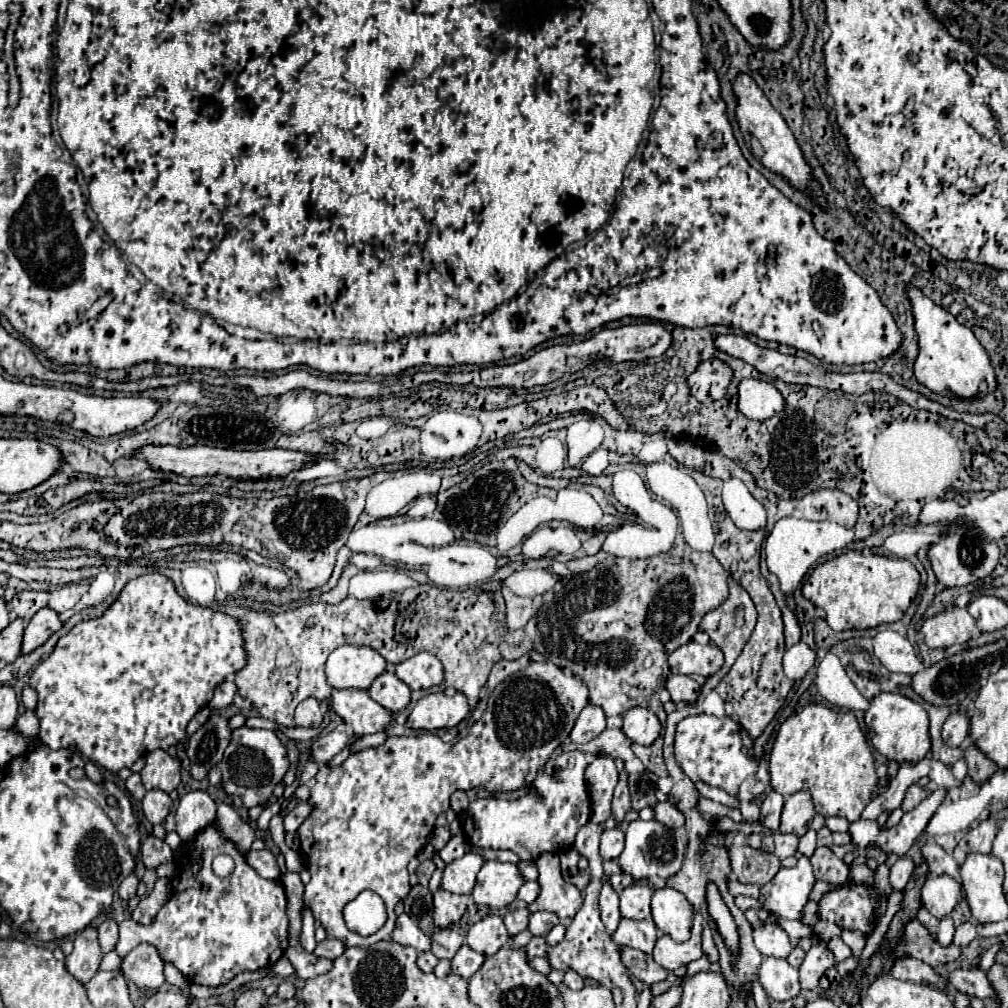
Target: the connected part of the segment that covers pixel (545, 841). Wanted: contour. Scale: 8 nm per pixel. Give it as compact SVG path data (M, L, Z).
M563 752L559 758L549 760L533 782L535 794L529 792L517 800L503 798L483 798L473 800L467 810L463 824L465 836L471 846L511 850L519 854L521 860L537 860L541 854L563 854L573 846L575 834L583 824L589 822L589 794L585 786L585 768L591 756L583 752Z

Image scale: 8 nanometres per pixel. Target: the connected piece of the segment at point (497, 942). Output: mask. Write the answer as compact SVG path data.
M487 916L483 920L479 920L477 924L473 924L467 932L465 942L479 954L493 956L499 948L505 946L505 942L509 940L507 928L503 924L503 920L499 916Z

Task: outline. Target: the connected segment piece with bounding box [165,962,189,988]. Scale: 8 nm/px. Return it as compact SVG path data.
M165 964L165 980L173 986L179 986L179 988L189 988L189 982L183 978L183 974L173 966L173 964Z

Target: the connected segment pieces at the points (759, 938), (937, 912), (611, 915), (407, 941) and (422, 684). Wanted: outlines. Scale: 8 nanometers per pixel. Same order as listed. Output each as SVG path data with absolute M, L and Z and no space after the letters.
M765 924L757 930L753 930L755 946L763 956L775 956L775 958L787 958L793 950L789 936L785 930L777 924Z
M929 874L921 890L921 904L937 918L947 916L959 902L961 886L951 876Z
M603 884L601 888L601 894L599 894L599 910L601 910L601 920L607 928L607 934L613 934L619 920L621 920L621 914L619 914L619 896L617 892L611 888L611 884Z
M401 914L397 918L395 930L393 930L393 940L401 946L413 946L417 950L429 950L431 948L431 940L419 930L419 926L407 914Z
M421 652L411 656L409 660L395 666L395 674L411 688L411 690L429 690L443 682L443 664L437 656L429 652Z

